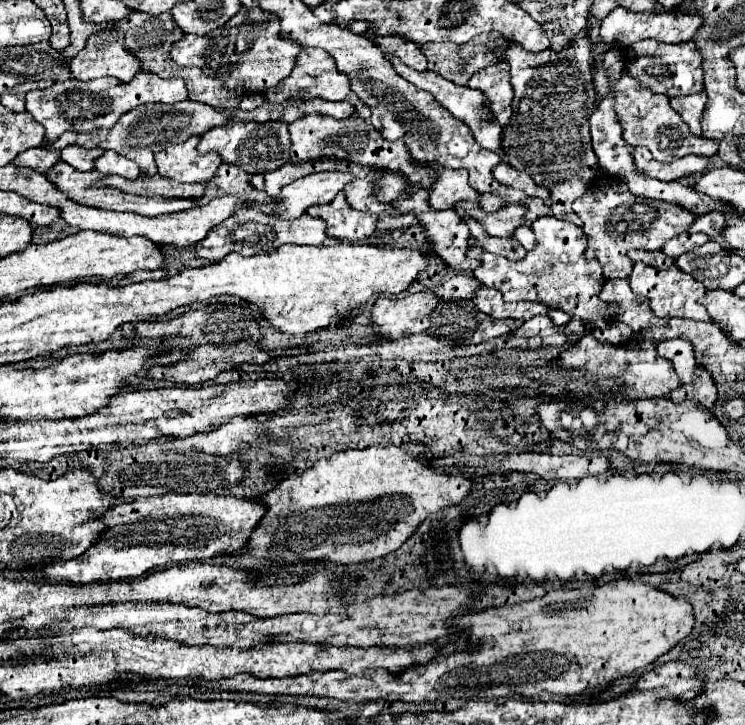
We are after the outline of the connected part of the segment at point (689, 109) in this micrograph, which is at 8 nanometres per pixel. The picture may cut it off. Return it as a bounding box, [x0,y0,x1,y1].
[671,91,707,135]

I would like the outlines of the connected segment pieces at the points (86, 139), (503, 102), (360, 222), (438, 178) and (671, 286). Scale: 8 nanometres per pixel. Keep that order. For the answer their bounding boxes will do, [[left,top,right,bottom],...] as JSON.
[[45,99,239,175],[469,61,513,127],[307,191,377,241],[419,163,479,209],[629,263,707,321]]

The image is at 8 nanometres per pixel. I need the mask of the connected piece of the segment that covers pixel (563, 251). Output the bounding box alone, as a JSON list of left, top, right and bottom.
[467,215,611,329]

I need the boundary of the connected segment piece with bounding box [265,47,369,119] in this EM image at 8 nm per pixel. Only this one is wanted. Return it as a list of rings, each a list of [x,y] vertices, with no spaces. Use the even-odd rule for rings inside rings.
[[[301,47],[297,59],[295,59],[295,67],[291,71],[291,75],[287,79],[283,79],[283,83],[277,83],[275,89],[271,91],[265,91],[265,97],[267,101],[271,103],[281,103],[285,99],[289,99],[291,95],[303,95],[303,99],[309,99],[309,97],[323,97],[327,101],[349,101],[349,103],[355,103],[355,109],[357,113],[363,117],[363,119],[369,119],[369,107],[359,103],[357,95],[349,91],[349,83],[347,83],[347,77],[343,73],[337,73],[337,67],[335,67],[335,61],[327,55],[327,51],[323,49],[313,49],[313,47]]]

